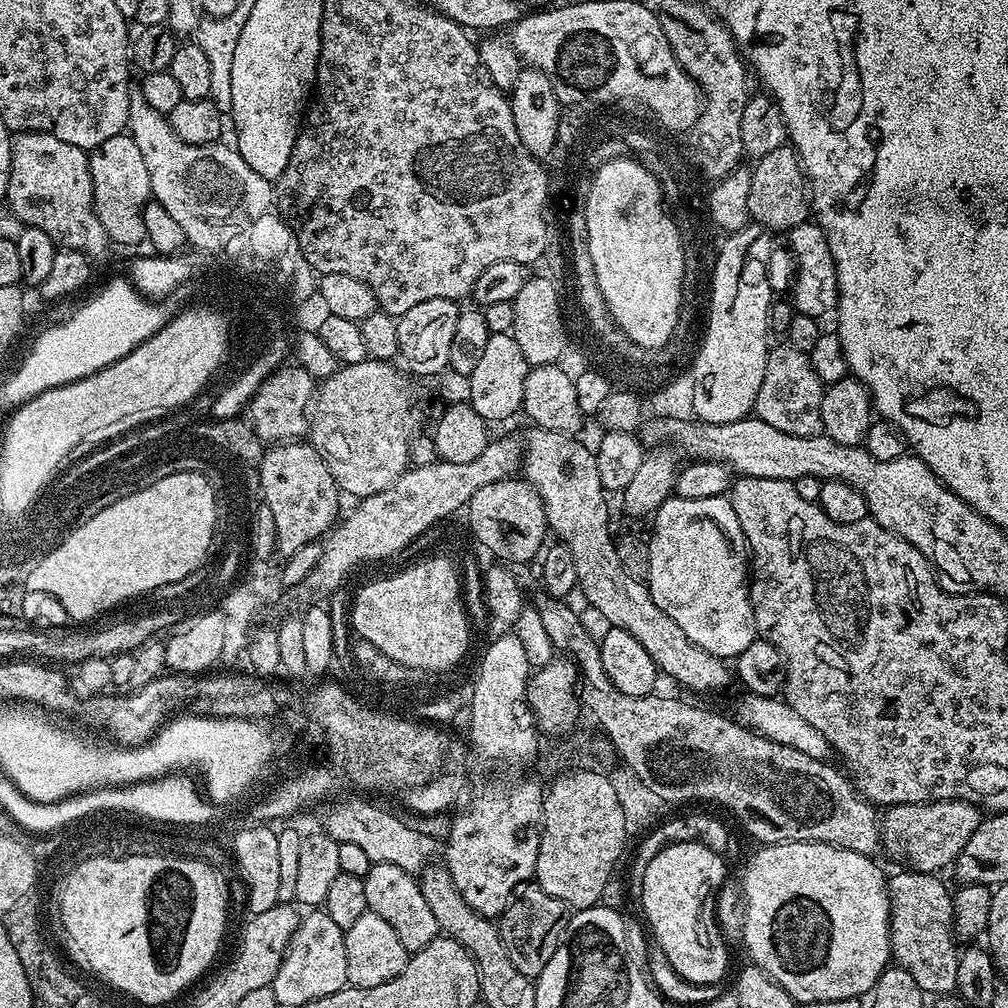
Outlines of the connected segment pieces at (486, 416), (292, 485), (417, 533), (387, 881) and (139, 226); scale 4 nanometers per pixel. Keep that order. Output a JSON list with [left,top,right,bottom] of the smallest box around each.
[[466,332,529,422],[263,442,342,557],[310,436,522,590],[363,862,440,954],[88,134,152,245]]

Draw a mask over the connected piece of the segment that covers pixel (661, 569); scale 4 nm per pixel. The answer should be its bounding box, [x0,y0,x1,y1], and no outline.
[646,495,758,658]

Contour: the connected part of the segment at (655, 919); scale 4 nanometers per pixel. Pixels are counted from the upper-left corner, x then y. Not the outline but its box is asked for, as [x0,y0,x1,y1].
[638,842,728,984]

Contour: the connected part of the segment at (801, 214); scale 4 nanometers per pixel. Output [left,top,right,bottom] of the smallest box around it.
[748,146,810,234]

